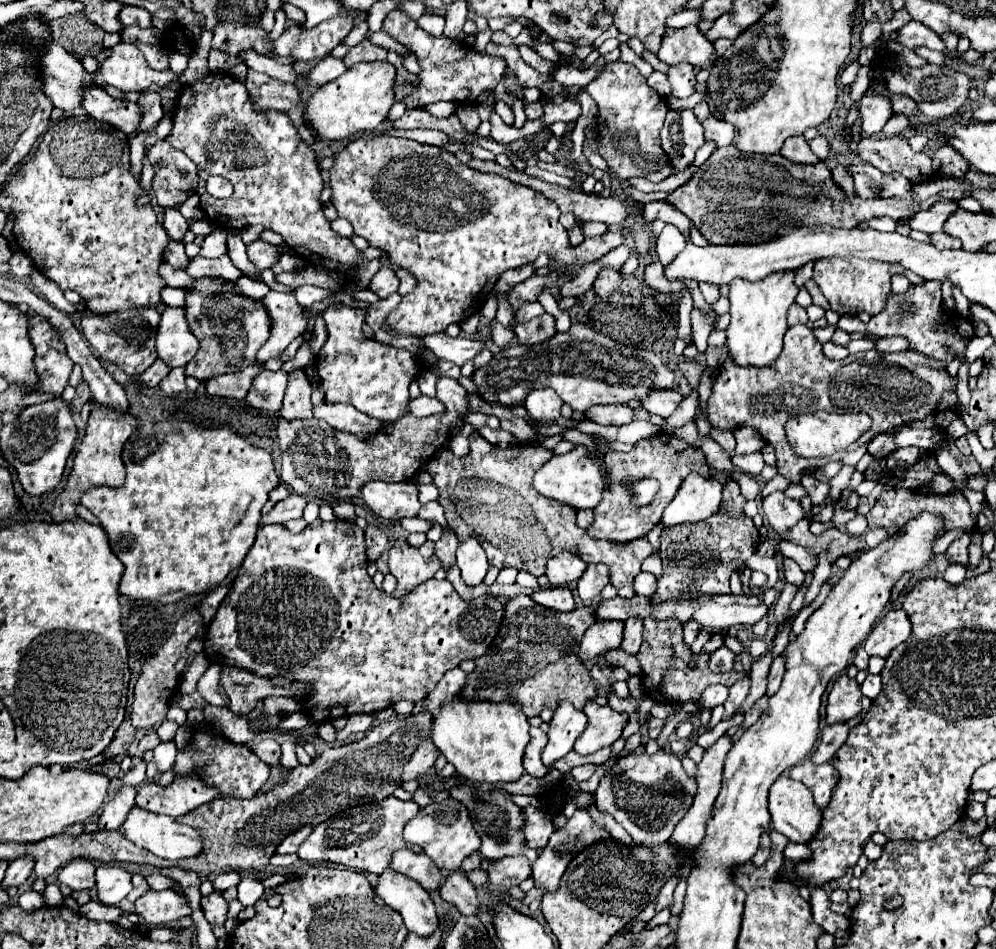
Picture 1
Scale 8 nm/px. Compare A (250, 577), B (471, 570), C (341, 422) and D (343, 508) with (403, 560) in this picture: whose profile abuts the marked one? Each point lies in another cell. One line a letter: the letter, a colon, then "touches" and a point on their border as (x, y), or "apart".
A: touches (412, 590)
B: apart
C: apart
D: apart

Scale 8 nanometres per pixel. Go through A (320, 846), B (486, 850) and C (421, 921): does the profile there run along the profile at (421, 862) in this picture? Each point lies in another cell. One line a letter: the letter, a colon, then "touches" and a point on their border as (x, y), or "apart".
A: touches (394, 852)
B: apart
C: touches (411, 878)

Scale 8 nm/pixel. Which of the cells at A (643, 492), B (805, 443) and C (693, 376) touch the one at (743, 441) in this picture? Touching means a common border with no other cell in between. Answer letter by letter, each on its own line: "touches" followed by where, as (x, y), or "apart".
A: apart
B: apart
C: apart

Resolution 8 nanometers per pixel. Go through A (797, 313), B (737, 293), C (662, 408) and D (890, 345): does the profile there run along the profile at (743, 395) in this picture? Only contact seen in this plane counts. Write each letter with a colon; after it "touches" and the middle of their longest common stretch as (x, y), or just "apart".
A: touches (796, 324)
B: touches (760, 366)
C: apart
D: touches (889, 352)

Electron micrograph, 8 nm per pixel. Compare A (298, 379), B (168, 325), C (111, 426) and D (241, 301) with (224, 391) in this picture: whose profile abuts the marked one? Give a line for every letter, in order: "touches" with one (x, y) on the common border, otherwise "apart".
A: apart
B: apart
C: apart
D: touches (229, 372)

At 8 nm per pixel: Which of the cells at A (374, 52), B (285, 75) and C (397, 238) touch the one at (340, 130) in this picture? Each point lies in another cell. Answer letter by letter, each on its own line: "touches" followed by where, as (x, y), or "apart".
A: touches (367, 61)
B: apart
C: touches (358, 135)

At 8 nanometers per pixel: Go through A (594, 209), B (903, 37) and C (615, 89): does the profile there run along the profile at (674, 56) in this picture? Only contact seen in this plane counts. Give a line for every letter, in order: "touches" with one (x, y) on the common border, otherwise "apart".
A: apart
B: apart
C: apart

